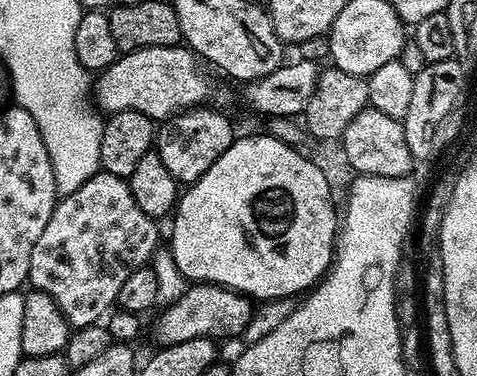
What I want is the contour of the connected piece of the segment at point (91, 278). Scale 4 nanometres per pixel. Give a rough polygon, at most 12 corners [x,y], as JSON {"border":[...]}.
{"border":[[126,178],[58,200],[28,284],[74,330],[159,248]]}

